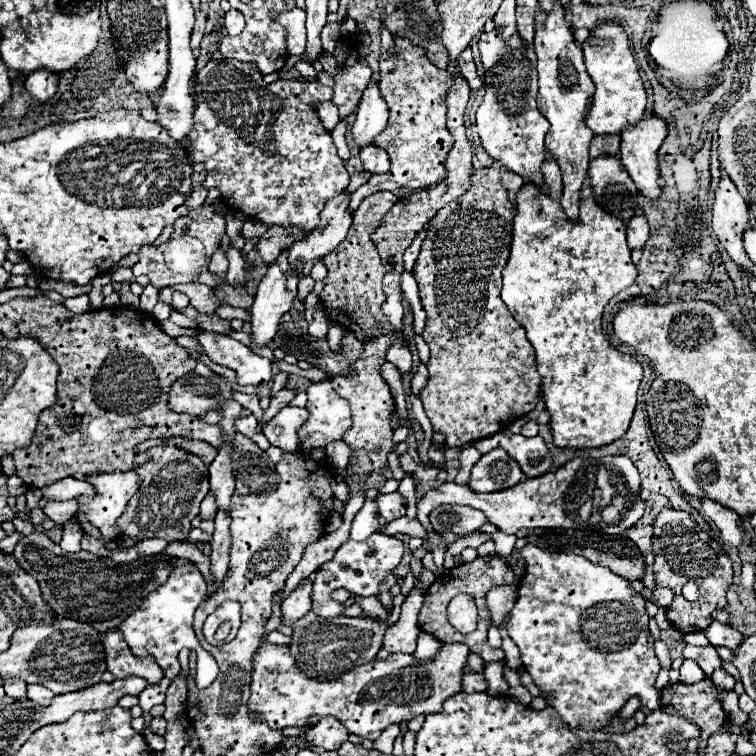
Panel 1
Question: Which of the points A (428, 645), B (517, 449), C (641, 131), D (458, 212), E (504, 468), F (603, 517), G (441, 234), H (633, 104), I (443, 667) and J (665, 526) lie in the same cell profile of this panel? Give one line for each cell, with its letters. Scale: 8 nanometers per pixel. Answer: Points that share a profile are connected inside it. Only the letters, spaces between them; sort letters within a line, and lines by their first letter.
A
B
C
D G
E
F
H
I
J

